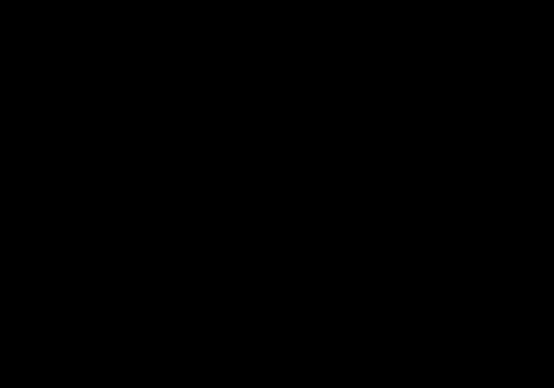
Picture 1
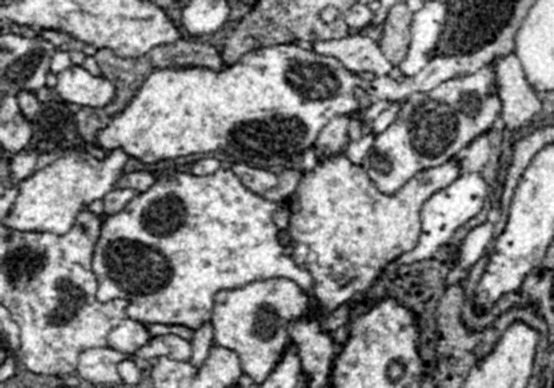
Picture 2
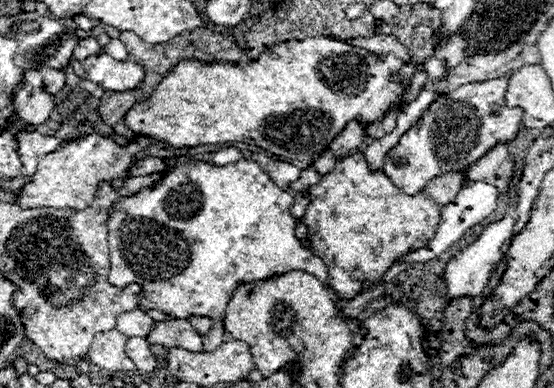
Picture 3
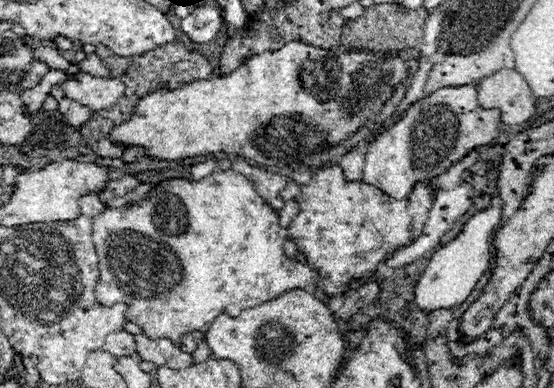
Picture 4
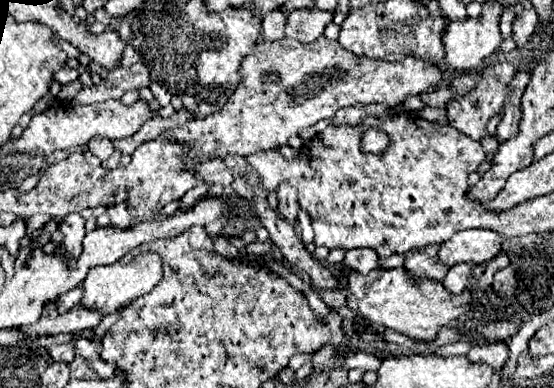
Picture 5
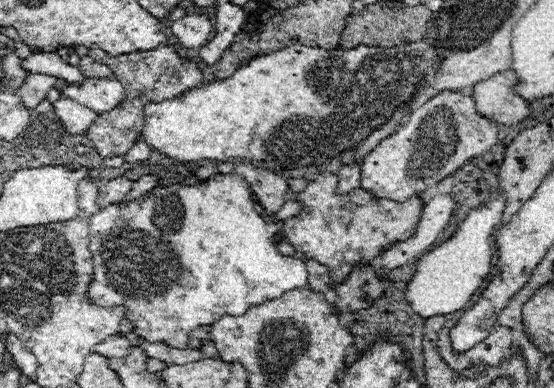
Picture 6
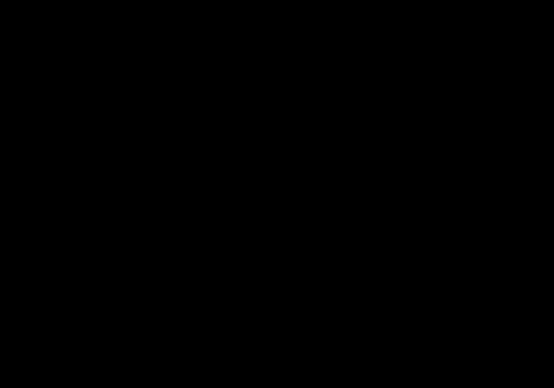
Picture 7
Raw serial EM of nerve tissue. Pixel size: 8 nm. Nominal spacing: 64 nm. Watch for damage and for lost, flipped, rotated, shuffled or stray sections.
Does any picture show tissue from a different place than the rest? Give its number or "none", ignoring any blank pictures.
5

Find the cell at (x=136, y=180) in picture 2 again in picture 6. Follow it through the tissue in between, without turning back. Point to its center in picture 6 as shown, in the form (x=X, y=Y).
(x=117, y=189)

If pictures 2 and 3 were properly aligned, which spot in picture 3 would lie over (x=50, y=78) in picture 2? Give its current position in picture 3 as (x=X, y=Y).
(x=75, y=58)

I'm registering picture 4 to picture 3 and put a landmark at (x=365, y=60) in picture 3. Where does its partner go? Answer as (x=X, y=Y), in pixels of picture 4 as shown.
(x=337, y=64)

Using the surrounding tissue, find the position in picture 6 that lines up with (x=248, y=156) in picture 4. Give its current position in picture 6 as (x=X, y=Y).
(x=250, y=159)

